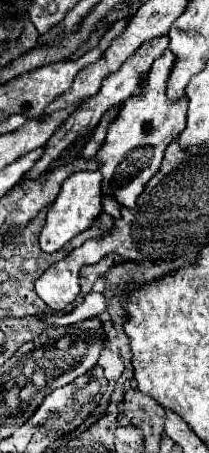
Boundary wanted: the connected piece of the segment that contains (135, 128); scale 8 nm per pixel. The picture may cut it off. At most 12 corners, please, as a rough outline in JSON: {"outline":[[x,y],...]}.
{"outline":[[176,56],[154,60],[124,102],[100,158],[102,194],[136,206],[164,150],[186,126],[168,102]]}

